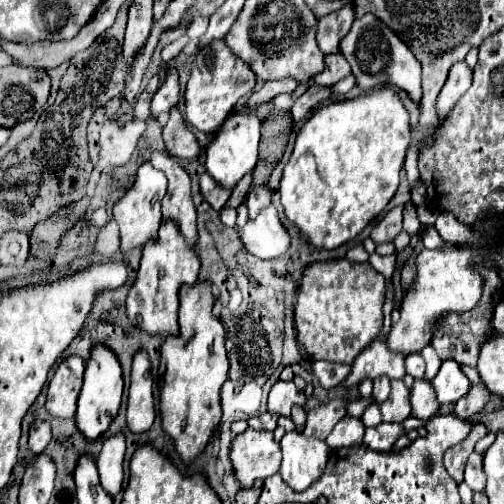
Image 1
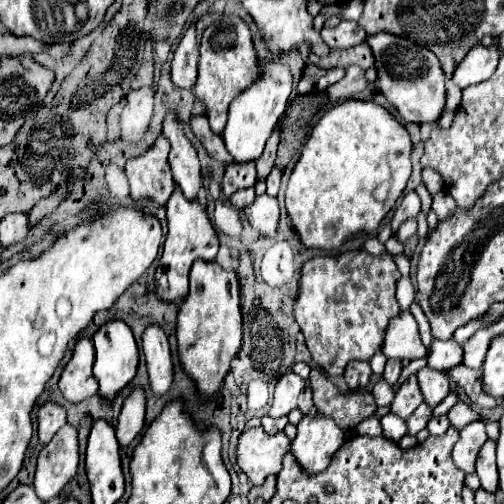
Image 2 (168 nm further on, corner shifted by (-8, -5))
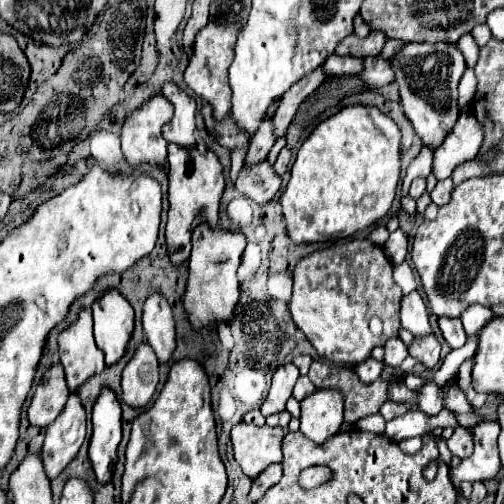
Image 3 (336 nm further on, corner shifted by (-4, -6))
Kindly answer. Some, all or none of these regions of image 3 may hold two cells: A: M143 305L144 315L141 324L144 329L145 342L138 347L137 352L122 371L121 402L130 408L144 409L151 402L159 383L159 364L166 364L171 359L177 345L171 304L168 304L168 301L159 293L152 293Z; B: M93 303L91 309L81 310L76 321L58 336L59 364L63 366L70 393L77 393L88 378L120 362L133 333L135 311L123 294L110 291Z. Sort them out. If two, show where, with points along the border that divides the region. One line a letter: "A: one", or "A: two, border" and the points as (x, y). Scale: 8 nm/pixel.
A: two, border (144, 342), (148, 344), (159, 363)
B: two, border (91, 309), (92, 334), (95, 346), (102, 353), (105, 366)

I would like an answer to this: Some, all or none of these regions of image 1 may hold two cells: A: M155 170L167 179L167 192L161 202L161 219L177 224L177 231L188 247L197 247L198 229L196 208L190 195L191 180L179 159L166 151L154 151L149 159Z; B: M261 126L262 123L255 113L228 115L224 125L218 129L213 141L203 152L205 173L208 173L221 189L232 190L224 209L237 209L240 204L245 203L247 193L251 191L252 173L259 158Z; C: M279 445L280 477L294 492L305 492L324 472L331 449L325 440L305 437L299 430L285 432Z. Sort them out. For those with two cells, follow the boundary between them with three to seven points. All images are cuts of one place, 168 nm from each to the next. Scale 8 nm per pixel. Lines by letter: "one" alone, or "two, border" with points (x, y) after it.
A: one
B: two, border (251, 173), (249, 172), (231, 189)
C: one

